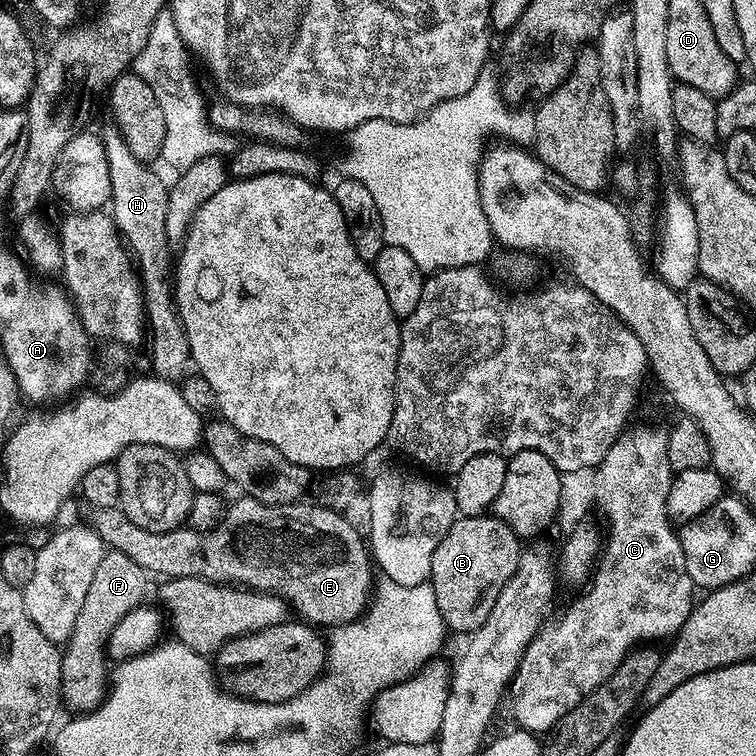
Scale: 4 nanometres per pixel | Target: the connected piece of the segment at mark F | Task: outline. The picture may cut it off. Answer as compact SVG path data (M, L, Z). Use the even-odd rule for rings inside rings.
M109 549L94 572L90 582L89 593L82 604L72 636L61 655L63 662L61 695L65 701L70 700L73 711L92 711L107 695L108 659L106 649L109 634L118 622L134 608L141 607L146 594L148 574L136 562L131 561L121 551Z

